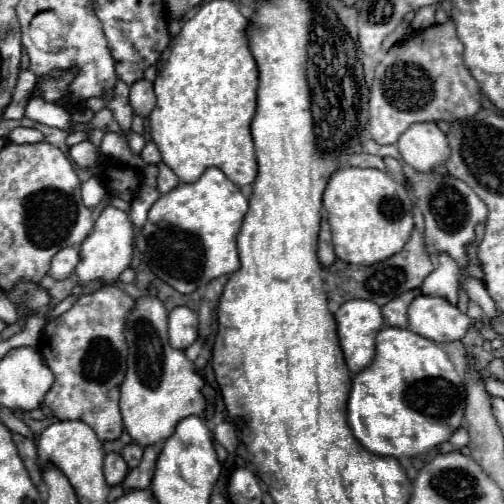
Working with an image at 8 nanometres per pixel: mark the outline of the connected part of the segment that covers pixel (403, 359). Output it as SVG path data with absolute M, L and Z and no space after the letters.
M384 327L376 335L376 357L372 365L354 375L348 397L348 425L354 437L374 455L416 457L446 443L464 421L464 381L438 343L398 327Z

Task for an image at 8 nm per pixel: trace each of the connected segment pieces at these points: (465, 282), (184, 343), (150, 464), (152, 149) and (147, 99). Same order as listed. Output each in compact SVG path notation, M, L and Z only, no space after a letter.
M438 255L438 267L422 283L424 295L438 295L448 299L452 305L458 303L458 289L468 291L468 297L476 301L488 317L496 317L496 303L490 299L482 281L470 277L450 255Z
M176 307L168 315L170 345L174 349L190 347L198 337L198 315L190 307Z
M144 447L144 455L138 467L134 467L128 477L124 479L124 491L132 489L148 489L152 481L152 471L156 467L156 457L158 457L158 447Z
M148 141L148 143L144 145L140 157L142 157L146 163L150 163L150 165L158 165L158 163L160 163L160 151L158 151L158 147L156 147L152 141Z
M138 79L132 87L130 87L130 105L134 109L134 113L138 113L140 117L148 117L152 107L156 105L156 93L152 91L154 83L146 81L146 79Z

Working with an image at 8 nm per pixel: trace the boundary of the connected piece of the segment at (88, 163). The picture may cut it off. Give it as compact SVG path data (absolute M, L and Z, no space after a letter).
M82 141L70 149L70 157L80 165L80 167L92 167L98 157L98 147L92 141Z

